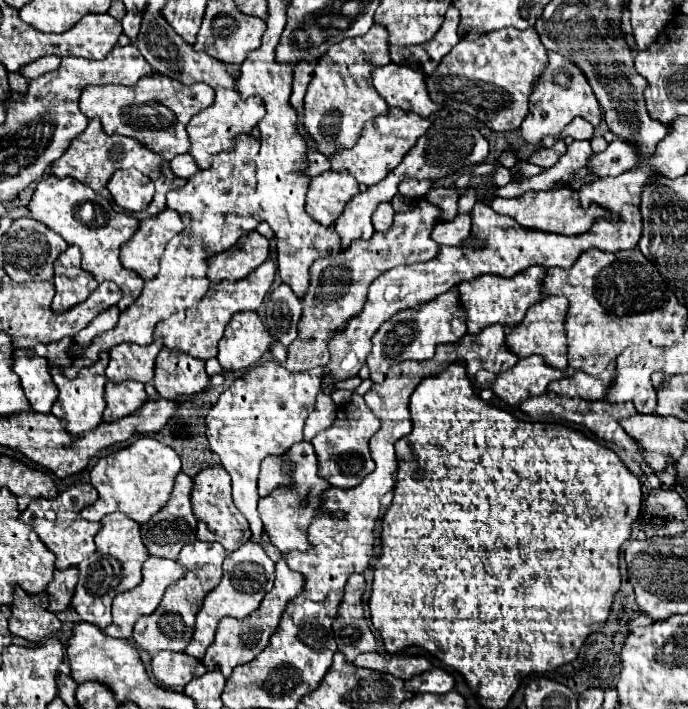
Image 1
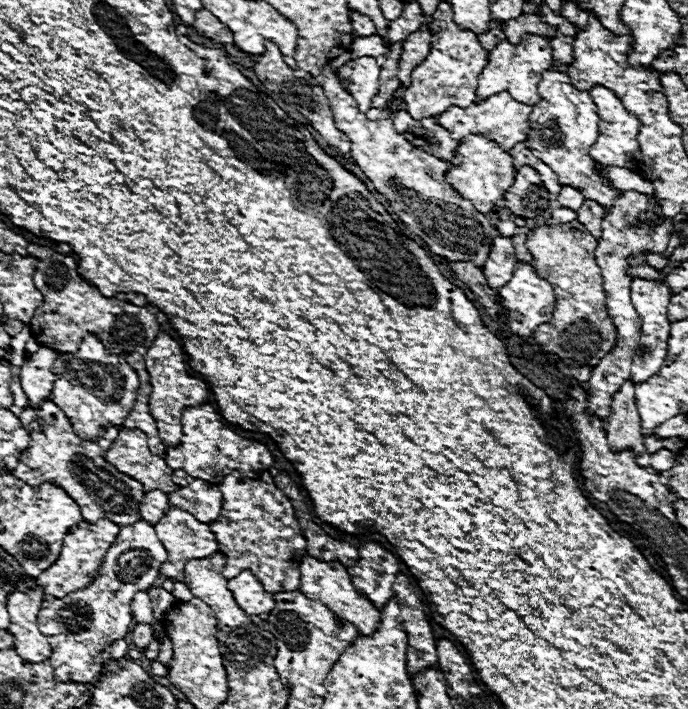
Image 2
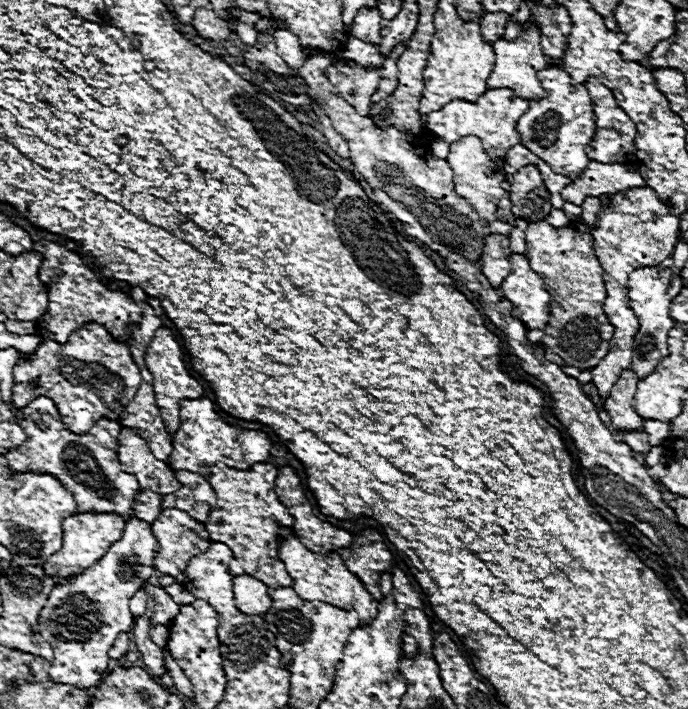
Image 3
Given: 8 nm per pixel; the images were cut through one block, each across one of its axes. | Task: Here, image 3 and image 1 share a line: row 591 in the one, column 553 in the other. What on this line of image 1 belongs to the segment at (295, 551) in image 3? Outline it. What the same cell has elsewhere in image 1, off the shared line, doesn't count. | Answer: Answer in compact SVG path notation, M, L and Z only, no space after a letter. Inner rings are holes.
M548 296L548 298L540 300L538 304L534 304L528 310L528 314L524 316L524 320L506 334L510 350L516 352L520 358L530 356L530 354L540 354L540 356L544 356L546 364L566 370L566 366L568 366L568 360L566 360L568 344L566 344L566 332L564 332L566 310L568 310L568 300L564 296Z

